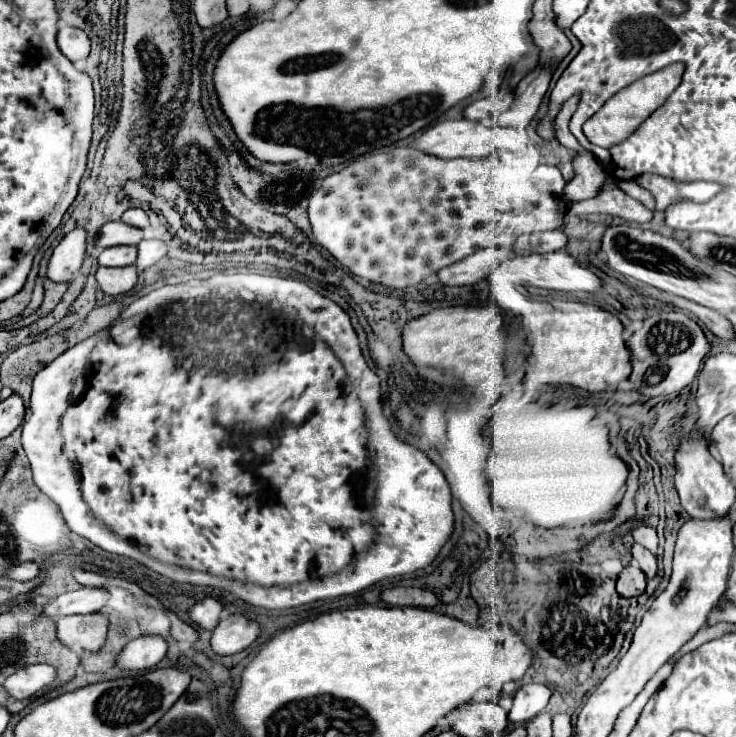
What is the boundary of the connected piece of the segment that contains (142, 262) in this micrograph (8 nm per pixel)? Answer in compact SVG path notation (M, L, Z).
M142 240L138 244L136 266L140 270L146 270L146 268L154 266L162 256L166 256L166 244L162 240Z

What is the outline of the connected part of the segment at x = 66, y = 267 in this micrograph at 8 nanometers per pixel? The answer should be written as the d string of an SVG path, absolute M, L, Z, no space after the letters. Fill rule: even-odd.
M76 228L68 232L50 256L46 278L56 284L70 282L82 266L84 252L86 252L86 230Z

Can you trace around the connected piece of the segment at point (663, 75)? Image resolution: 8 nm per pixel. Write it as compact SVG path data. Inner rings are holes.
M670 64L670 66L666 66L666 68L658 70L658 72L652 72L652 74L644 76L644 78L632 82L630 86L626 86L624 90L620 90L618 94L614 94L604 104L604 108L598 110L598 112L587 120L588 122L584 124L584 134L594 144L618 144L618 142L626 140L678 88L678 84L682 80L682 72L684 72L682 64Z

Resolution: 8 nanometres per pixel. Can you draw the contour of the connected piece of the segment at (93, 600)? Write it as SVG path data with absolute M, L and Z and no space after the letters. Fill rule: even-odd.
M80 588L76 592L66 592L44 606L44 612L52 618L60 618L66 614L86 614L98 612L106 606L110 592L106 588Z

